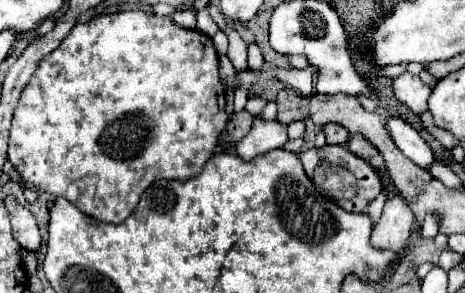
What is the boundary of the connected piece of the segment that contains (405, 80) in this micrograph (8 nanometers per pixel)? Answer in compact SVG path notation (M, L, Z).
M404 72L402 76L398 76L394 80L394 94L396 94L396 98L400 102L404 102L418 116L428 110L426 100L428 100L430 92L432 90L428 86L424 86L418 76L408 74L408 72Z

